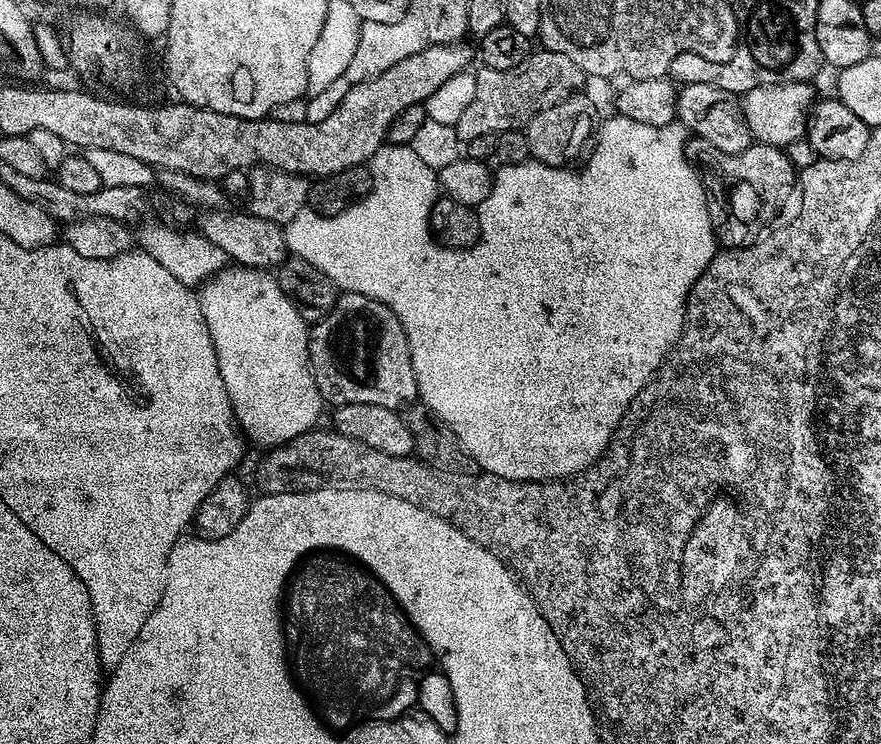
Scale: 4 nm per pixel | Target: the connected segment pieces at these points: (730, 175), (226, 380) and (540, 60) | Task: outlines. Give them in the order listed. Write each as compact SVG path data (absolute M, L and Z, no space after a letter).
M699 138L689 139L684 153L698 165L705 177L712 176L706 184L707 191L715 194L719 188L732 192L728 204L737 212L732 224L740 228L741 241L748 242L763 224L768 224L780 212L780 207L788 200L792 186L796 184L796 172L790 162L787 151L774 146L753 143L738 154L726 154Z
M225 266L212 279L199 285L198 295L202 318L206 318L214 342L218 370L241 433L263 450L271 450L313 431L319 425L316 423L320 420L322 401L316 379L312 376L312 364L308 361L310 324L298 314L298 310L294 310L294 302L282 294L280 283L267 271L258 268Z
M547 50L533 51L518 66L510 66L510 70L494 70L481 67L476 72L476 89L474 90L474 102L466 106L462 118L454 125L461 142L467 142L483 136L497 136L500 132L514 132L523 129L538 113L556 104L561 104L568 96L579 93L580 88L586 83L583 70L574 66L570 58L566 58L564 52L549 52Z

